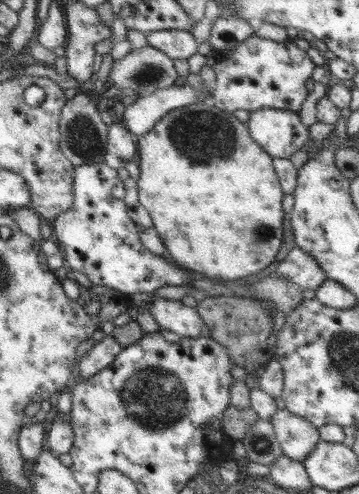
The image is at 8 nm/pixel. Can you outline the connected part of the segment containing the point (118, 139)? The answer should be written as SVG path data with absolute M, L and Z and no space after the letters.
M118 121L108 126L108 146L104 162L115 170L125 167L126 160L131 160L137 153L136 139L137 136Z

